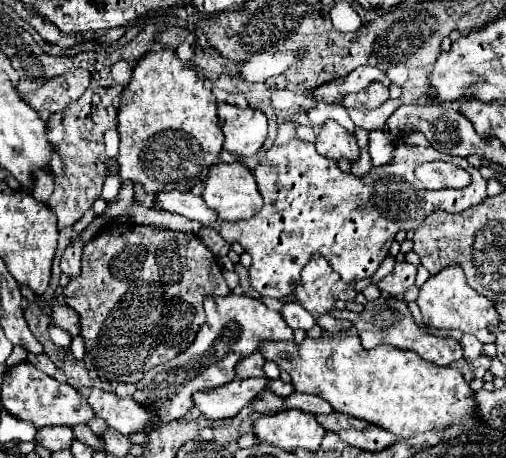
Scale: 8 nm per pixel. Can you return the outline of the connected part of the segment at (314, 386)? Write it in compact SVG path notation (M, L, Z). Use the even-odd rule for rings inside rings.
M306 337L300 345L294 341L264 341L260 353L272 359L292 377L300 393L314 393L326 399L334 411L374 423L398 439L410 439L424 431L442 431L458 425L464 433L488 433L490 427L478 415L474 391L454 367L432 365L412 351L388 345L366 351L354 337Z

